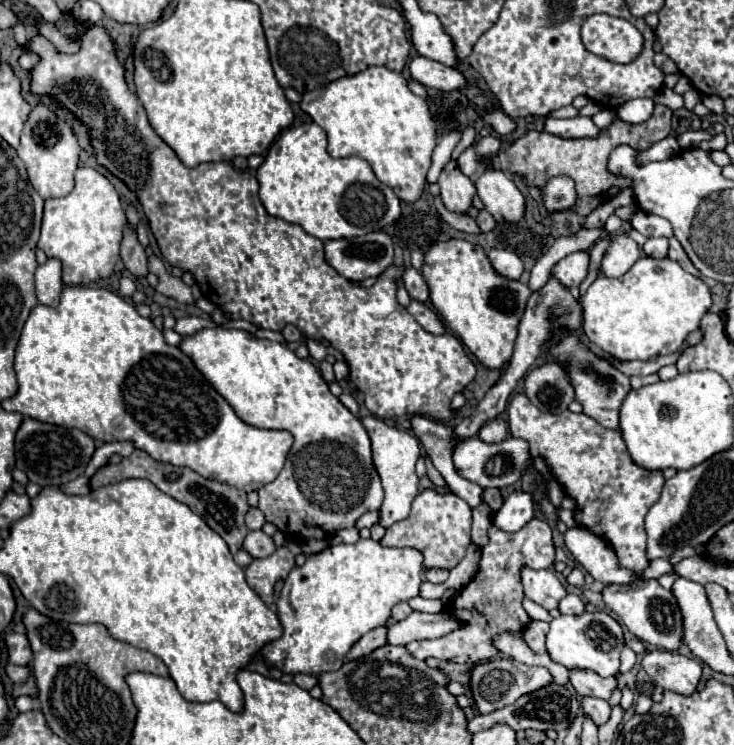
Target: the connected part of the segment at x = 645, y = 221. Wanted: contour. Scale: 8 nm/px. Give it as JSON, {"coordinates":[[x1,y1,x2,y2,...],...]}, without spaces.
{"coordinates":[[638,210,634,214,630,224,632,224,632,228,636,228,644,236,664,236,664,238,672,238,674,236,670,222,666,222,666,228,658,228,660,226,660,218,654,216,654,214,646,214,642,210]]}

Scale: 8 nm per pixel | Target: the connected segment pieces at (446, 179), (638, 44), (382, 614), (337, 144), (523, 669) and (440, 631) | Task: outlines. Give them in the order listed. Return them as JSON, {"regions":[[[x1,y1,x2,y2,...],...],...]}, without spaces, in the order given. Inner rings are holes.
{"regions":[[[450,160,438,178,440,196,444,196,444,206,456,214,468,212,472,206,472,196,476,188,468,176,462,174,456,160]],[[594,14,584,22,584,46,608,60,626,64,640,54,643,43,642,34,624,18]],[[358,540,354,544,328,546,318,554,306,558,302,566,296,566,284,580,280,598,276,600,276,612,284,626,284,634,268,642,262,648,264,662,288,674,324,674,338,670,348,650,370,630,384,626,390,618,390,608,398,602,408,602,418,596,422,584,422,554,414,548,384,548,380,542]],[[370,66,354,76,342,76,324,88,304,92,300,108,326,130,328,154,332,158,360,156,400,200,414,202,420,198,438,132,434,132,426,100,408,90,402,74,384,66]],[[494,658,494,660,478,662,470,670,470,690,472,690,476,710,480,714,488,714,488,712,504,708,508,704,514,704,520,696,534,692,538,688,544,688,550,682,552,682,552,674,546,668,526,666,526,664,510,660,510,658]],[[412,612,402,622,394,622,388,626,388,644,406,646,414,640,434,640,454,632,460,626,462,622,450,612]]]}

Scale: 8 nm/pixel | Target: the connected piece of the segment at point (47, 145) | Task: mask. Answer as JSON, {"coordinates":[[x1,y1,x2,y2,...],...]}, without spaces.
{"coordinates":[[38,102,38,106,28,114,20,136,20,146,16,152,26,164,30,184,42,198,58,198,72,192,74,172,78,168,78,156,80,156,78,136,74,134,70,124,60,120,56,112,50,110,44,102]]}

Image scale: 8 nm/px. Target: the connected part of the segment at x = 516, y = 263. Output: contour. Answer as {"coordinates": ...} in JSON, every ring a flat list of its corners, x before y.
{"coordinates":[[492,248,492,250,488,250,488,258,490,258,492,266,496,268,496,272,506,276,506,278,518,280,522,276,522,272,524,272,524,264,514,252]]}

